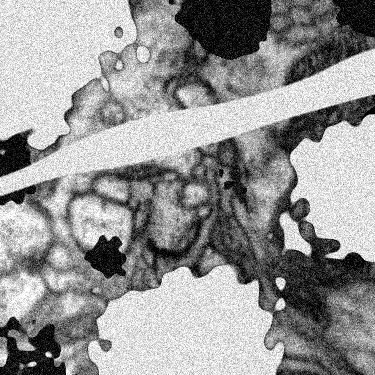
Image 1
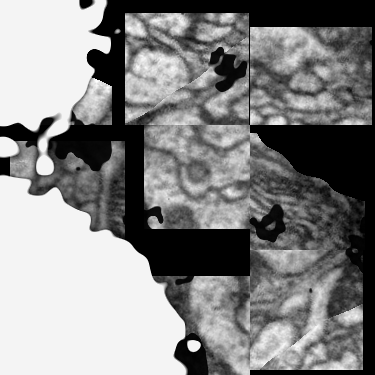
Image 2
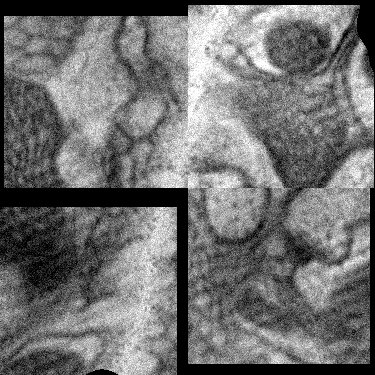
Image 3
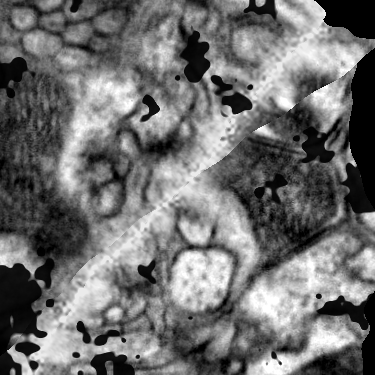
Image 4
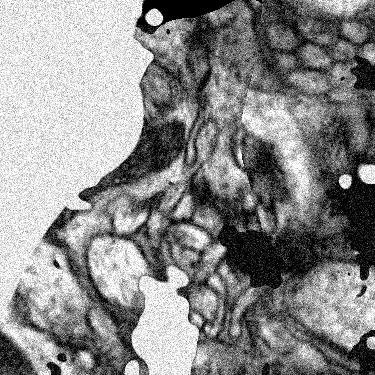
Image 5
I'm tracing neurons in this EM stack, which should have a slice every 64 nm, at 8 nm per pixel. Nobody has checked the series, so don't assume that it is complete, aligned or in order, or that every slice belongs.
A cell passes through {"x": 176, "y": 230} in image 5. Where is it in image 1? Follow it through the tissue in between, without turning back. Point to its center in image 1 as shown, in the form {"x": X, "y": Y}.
{"x": 197, "y": 192}

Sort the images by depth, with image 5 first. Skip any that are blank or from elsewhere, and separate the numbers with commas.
5, 4, 2, 3, 1

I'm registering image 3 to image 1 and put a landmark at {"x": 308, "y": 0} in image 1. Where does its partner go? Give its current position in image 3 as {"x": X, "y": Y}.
{"x": 24, "y": 29}

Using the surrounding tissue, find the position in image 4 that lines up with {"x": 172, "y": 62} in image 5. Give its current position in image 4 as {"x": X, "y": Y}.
{"x": 223, "y": 23}

